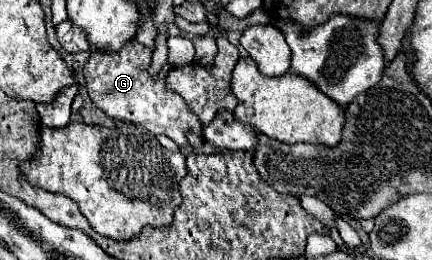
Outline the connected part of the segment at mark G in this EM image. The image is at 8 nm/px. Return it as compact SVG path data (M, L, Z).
M136 39L128 41L120 51L108 53L108 51L92 51L90 59L82 67L84 85L88 91L88 97L112 119L128 121L128 123L140 123L150 133L158 135L164 133L170 139L174 139L180 147L188 145L188 131L202 137L202 123L192 115L190 107L184 103L180 95L176 95L172 89L166 87L166 75L174 69L172 63L166 63L158 77L154 79L148 69L152 65L152 53L154 49L138 43Z

